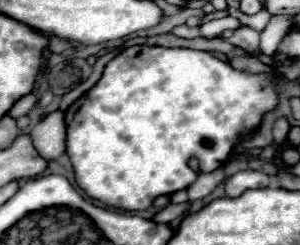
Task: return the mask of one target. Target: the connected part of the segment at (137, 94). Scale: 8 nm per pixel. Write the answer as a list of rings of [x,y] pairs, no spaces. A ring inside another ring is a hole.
[[[131,46],[127,48],[123,54],[119,54],[117,58],[113,58],[101,80],[89,90],[85,92],[79,100],[75,100],[67,110],[65,110],[65,124],[67,124],[67,156],[75,168],[75,180],[77,184],[95,200],[101,200],[105,204],[111,204],[115,208],[123,208],[123,210],[147,210],[153,200],[157,196],[169,196],[177,190],[185,190],[189,188],[195,180],[197,180],[197,172],[189,166],[191,158],[197,158],[201,172],[213,172],[217,170],[227,158],[229,152],[235,144],[235,136],[243,136],[253,132],[263,114],[269,112],[273,106],[277,104],[277,94],[275,88],[271,84],[271,78],[267,74],[249,74],[249,72],[239,72],[235,68],[231,68],[231,64],[215,58],[209,52],[199,52],[199,50],[189,50],[189,48],[161,48],[161,46]]]

